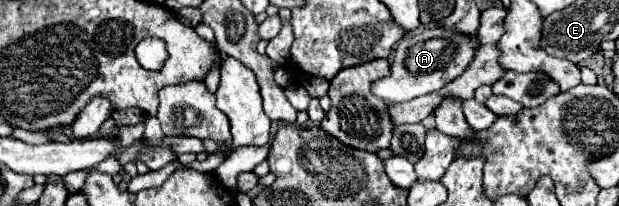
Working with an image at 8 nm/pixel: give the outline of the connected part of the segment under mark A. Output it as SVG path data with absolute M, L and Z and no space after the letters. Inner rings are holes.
M441 27L427 29L415 35L405 35L395 49L391 73L379 81L373 81L371 93L391 105L439 91L443 85L451 83L467 69L467 65L473 61L475 47L477 47L477 39L463 37L457 31L443 31Z

